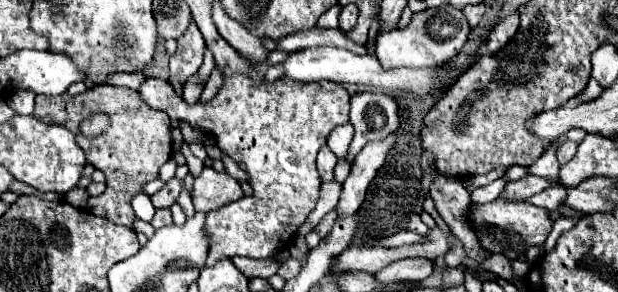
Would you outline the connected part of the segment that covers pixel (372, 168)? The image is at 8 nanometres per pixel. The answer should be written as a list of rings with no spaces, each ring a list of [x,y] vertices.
[[[396,132],[388,134],[382,140],[374,140],[372,144],[366,144],[362,152],[354,158],[352,170],[342,184],[342,196],[338,202],[338,214],[354,214],[360,204],[364,202],[366,190],[376,176],[376,172],[384,166],[390,150],[396,144]]]

